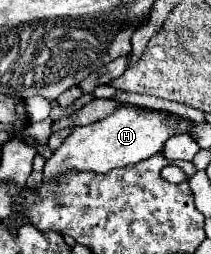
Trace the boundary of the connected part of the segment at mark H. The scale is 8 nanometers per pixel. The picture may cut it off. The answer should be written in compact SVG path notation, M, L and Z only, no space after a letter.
M117 109L111 117L101 119L93 125L85 127L75 127L71 135L63 141L63 145L53 151L53 155L45 161L43 167L43 181L51 183L53 179L61 177L63 173L71 171L93 171L93 173L109 173L111 169L125 167L125 165L135 165L157 151L163 149L165 141L175 135L175 133L185 133L189 129L189 123L181 123L177 129L171 129L163 123L161 113L137 113L133 109Z

